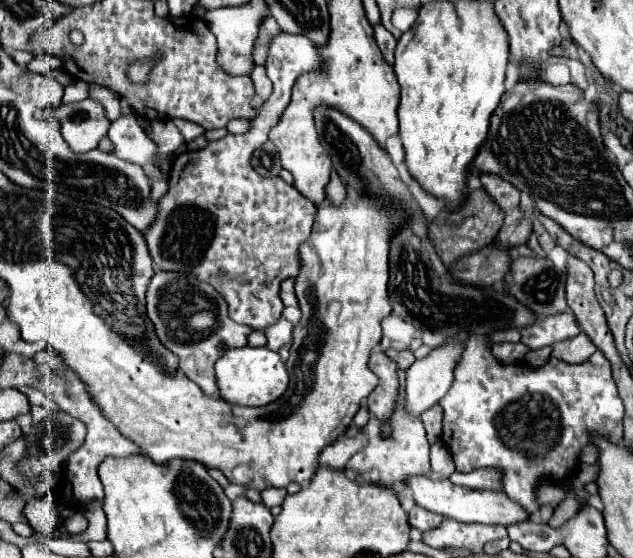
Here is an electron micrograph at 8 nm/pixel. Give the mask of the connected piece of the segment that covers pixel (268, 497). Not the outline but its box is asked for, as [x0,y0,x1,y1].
[260,489,286,507]

